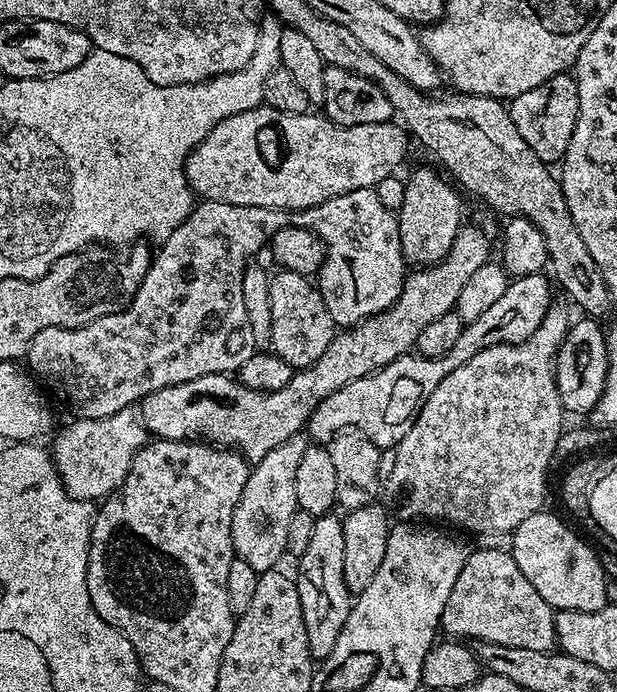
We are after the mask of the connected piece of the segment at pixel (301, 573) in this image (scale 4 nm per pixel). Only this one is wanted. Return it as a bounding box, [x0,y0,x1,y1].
[294,515,354,662]

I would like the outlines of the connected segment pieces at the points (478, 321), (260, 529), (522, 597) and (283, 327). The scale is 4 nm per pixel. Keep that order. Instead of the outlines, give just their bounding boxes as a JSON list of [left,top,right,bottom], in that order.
[[316,275,554,450],[232,431,310,574],[440,548,554,654],[268,271,334,369]]

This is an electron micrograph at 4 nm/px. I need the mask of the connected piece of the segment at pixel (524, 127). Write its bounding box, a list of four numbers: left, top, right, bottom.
[510,74,578,162]

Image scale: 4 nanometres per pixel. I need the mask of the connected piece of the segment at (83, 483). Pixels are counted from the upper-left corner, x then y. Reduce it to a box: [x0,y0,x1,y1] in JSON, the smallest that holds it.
[54,407,150,501]

